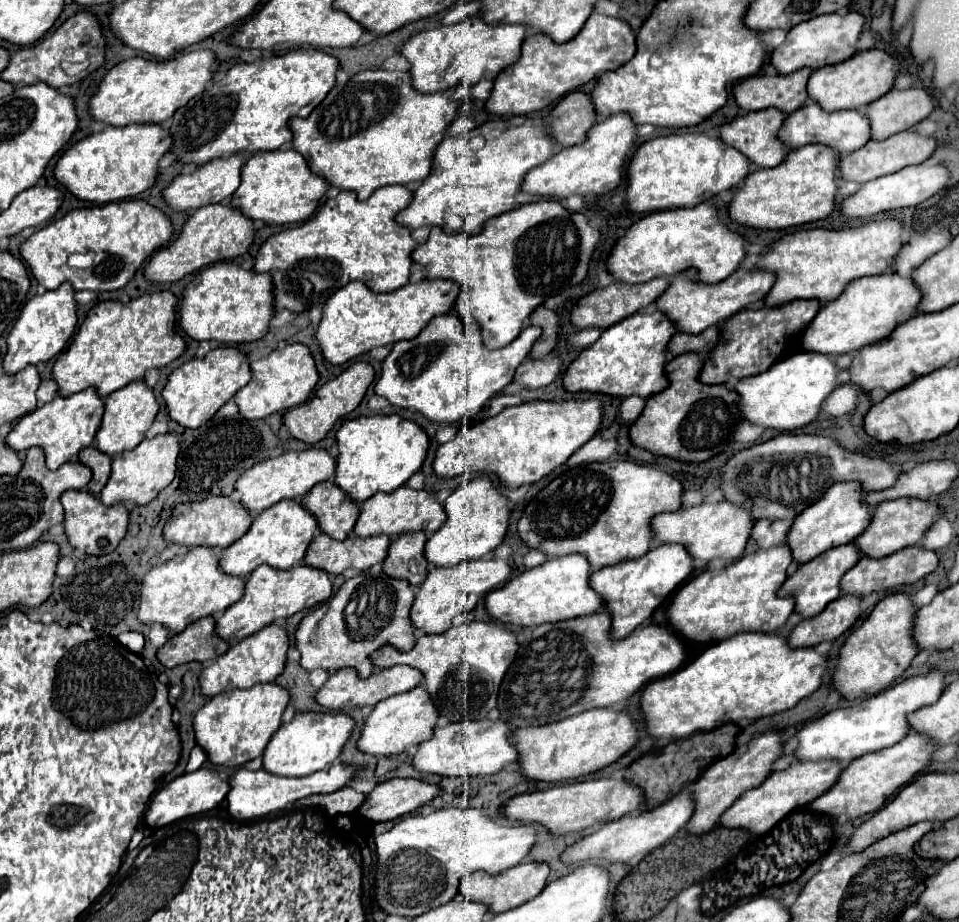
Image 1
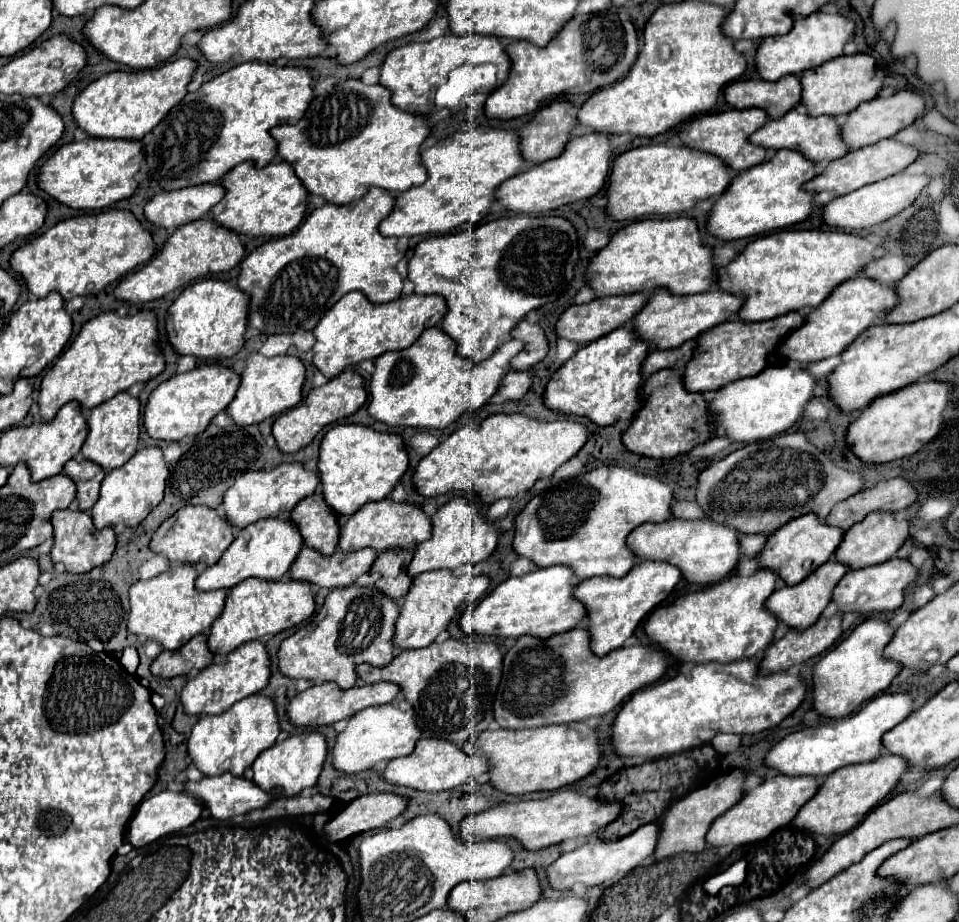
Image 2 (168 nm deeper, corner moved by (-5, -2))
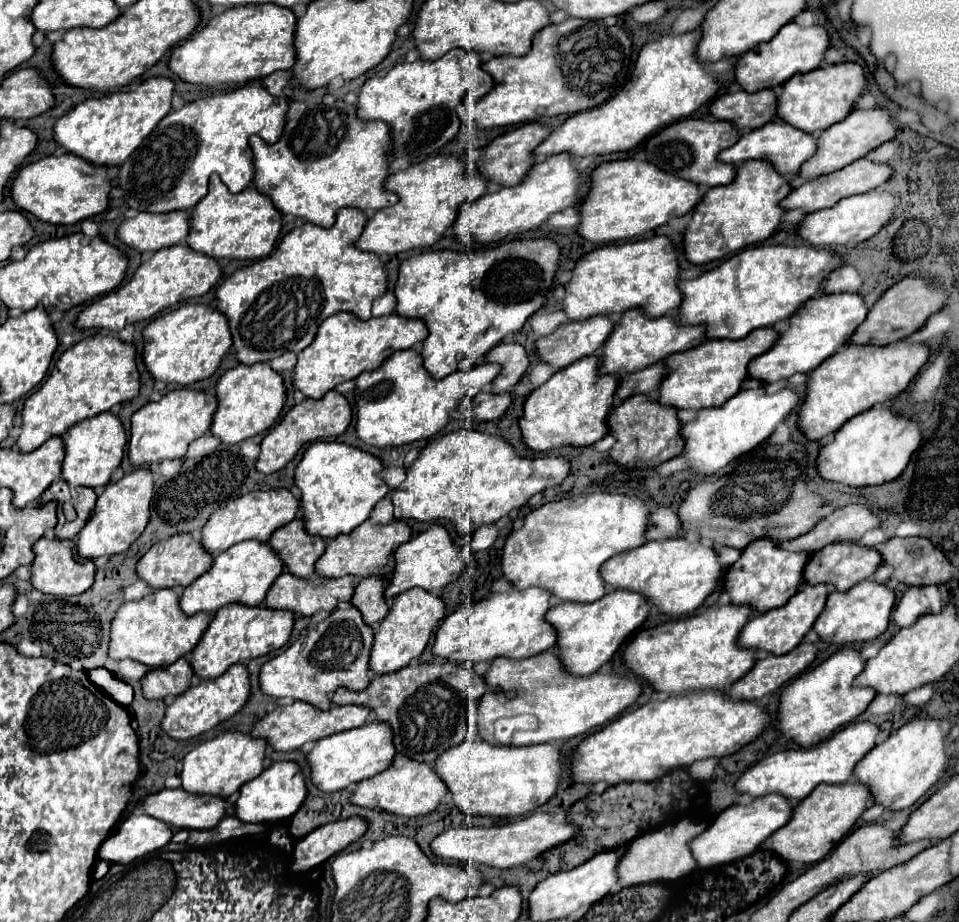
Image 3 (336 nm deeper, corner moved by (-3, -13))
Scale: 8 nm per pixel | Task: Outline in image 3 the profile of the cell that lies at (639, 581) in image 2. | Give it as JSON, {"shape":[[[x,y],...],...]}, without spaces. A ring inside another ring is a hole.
{"shape":[[[625,590],[609,592],[607,596],[591,604],[561,602],[553,606],[547,612],[547,622],[557,632],[555,648],[559,652],[559,658],[563,660],[563,668],[567,668],[567,672],[575,672],[577,676],[591,676],[591,672],[597,672],[603,664],[611,660],[617,648],[643,624],[649,608],[651,604],[645,596]]]}

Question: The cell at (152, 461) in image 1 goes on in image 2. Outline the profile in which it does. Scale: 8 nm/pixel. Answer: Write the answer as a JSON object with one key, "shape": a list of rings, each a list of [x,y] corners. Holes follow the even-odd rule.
{"shape":[[[145,447],[137,451],[125,465],[105,475],[101,483],[99,501],[91,509],[95,527],[103,529],[107,525],[117,525],[117,523],[125,523],[129,527],[139,525],[163,501],[167,477],[169,477],[169,467],[159,447]]]}

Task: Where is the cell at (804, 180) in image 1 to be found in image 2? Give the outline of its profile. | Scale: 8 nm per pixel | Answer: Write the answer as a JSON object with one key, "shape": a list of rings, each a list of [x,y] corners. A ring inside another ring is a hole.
{"shape":[[[781,149],[769,161],[747,169],[743,175],[739,173],[721,199],[715,203],[707,229],[719,239],[743,239],[761,233],[769,233],[775,229],[783,229],[795,223],[805,221],[815,205],[815,193],[803,189],[803,185],[815,179],[815,163],[809,161],[799,151]]]}

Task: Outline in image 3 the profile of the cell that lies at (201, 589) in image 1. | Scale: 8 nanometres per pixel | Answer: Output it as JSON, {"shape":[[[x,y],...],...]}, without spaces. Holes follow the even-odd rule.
{"shape":[[[171,588],[153,590],[151,594],[143,596],[137,602],[125,602],[109,630],[109,650],[107,656],[113,660],[131,658],[141,662],[147,668],[165,668],[175,660],[187,656],[191,648],[199,642],[205,628],[209,626],[209,614],[193,614],[185,616],[179,608],[179,594]]]}

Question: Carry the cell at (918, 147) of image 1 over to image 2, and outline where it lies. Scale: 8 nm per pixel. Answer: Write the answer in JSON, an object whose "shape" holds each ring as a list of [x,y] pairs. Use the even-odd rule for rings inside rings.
{"shape":[[[883,139],[875,145],[869,145],[869,147],[861,147],[861,149],[855,149],[855,151],[849,151],[845,157],[841,159],[835,159],[829,163],[829,167],[817,175],[813,181],[809,181],[809,185],[805,185],[805,189],[809,191],[835,191],[837,195],[847,195],[859,187],[865,187],[869,183],[877,183],[885,177],[891,177],[895,173],[901,173],[905,171],[915,159],[919,157],[919,151],[911,145],[905,145],[897,139]]]}

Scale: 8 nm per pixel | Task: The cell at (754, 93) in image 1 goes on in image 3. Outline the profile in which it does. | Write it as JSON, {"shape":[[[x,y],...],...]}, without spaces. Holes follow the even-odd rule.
{"shape":[[[743,90],[727,92],[711,102],[709,114],[715,120],[733,122],[739,132],[751,132],[775,118],[775,104],[777,96],[773,90],[759,90],[753,94]]]}

